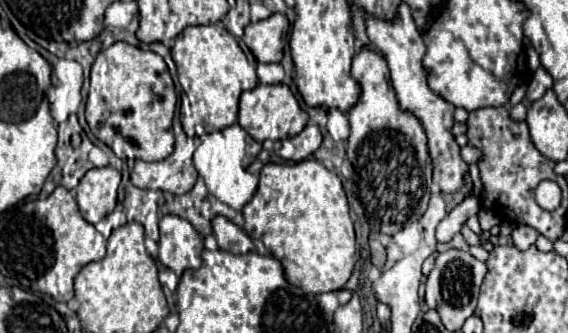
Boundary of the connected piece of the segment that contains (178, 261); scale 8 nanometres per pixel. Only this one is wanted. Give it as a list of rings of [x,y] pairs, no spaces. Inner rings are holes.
[[[164,215],[160,219],[160,263],[172,269],[178,277],[186,269],[196,269],[202,265],[200,253],[204,251],[202,237],[198,231],[176,215]]]

